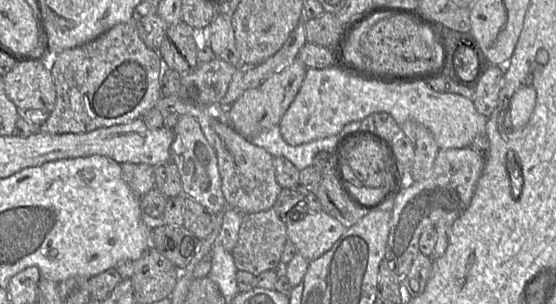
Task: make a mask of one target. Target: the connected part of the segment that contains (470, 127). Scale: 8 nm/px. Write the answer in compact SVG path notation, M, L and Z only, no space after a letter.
M330 66L323 69L307 69L297 95L281 118L278 126L285 142L291 146L297 146L336 135L348 123L362 121L367 116L377 112L390 114L399 126L409 120L424 125L432 133L439 149L469 147L477 135L485 134L487 123L487 118L476 110L472 100L456 93L439 93L433 90L427 82L380 83L365 81Z

